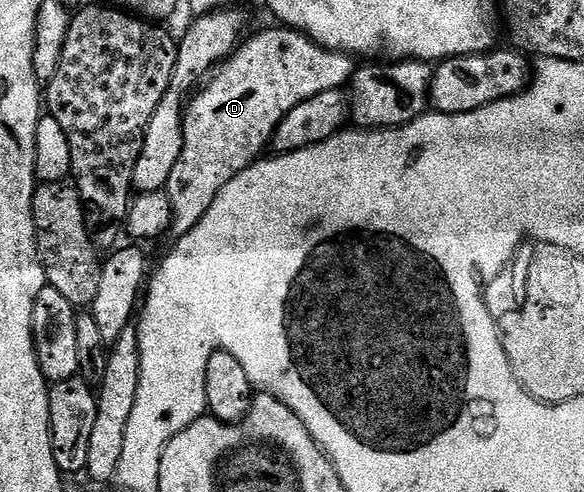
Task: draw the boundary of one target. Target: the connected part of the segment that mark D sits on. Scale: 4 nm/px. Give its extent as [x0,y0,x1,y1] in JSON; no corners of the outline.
[166,27,358,237]

